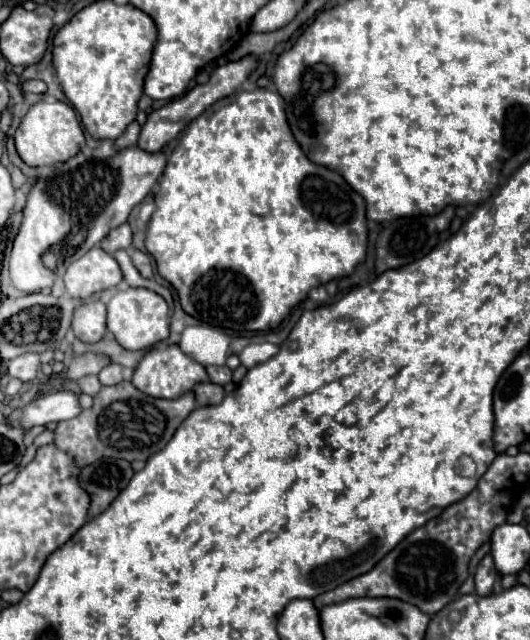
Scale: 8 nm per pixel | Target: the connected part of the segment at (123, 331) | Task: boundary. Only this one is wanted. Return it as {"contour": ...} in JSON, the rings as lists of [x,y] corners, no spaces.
{"contour":[[[125,288],[107,300],[107,330],[127,350],[143,350],[169,336],[167,302],[147,288]]]}

